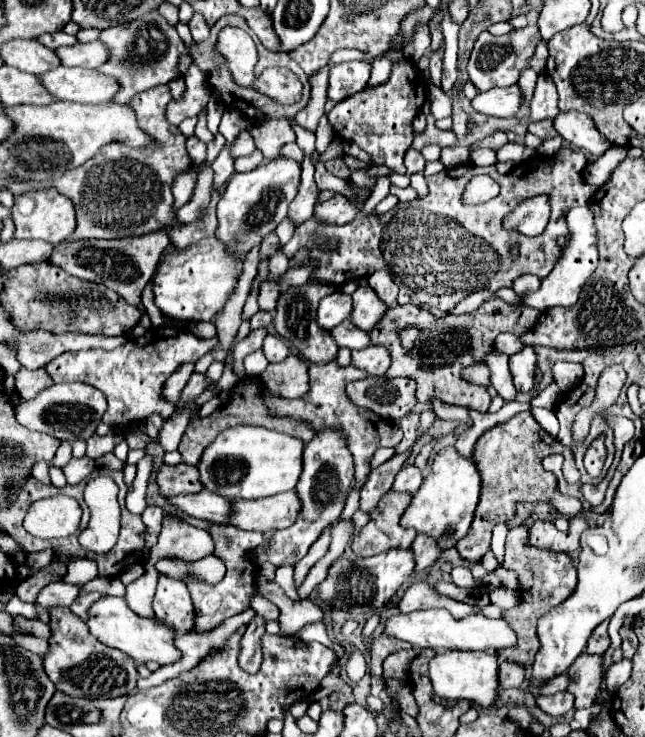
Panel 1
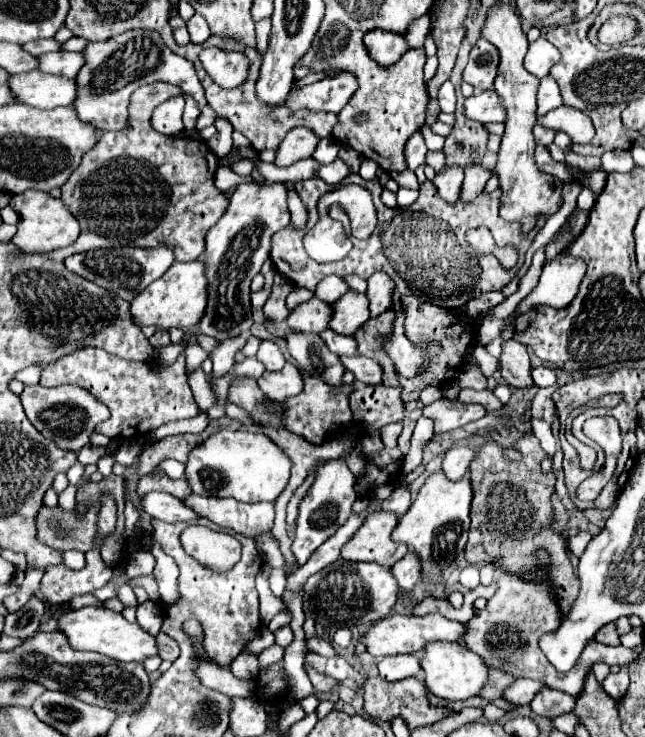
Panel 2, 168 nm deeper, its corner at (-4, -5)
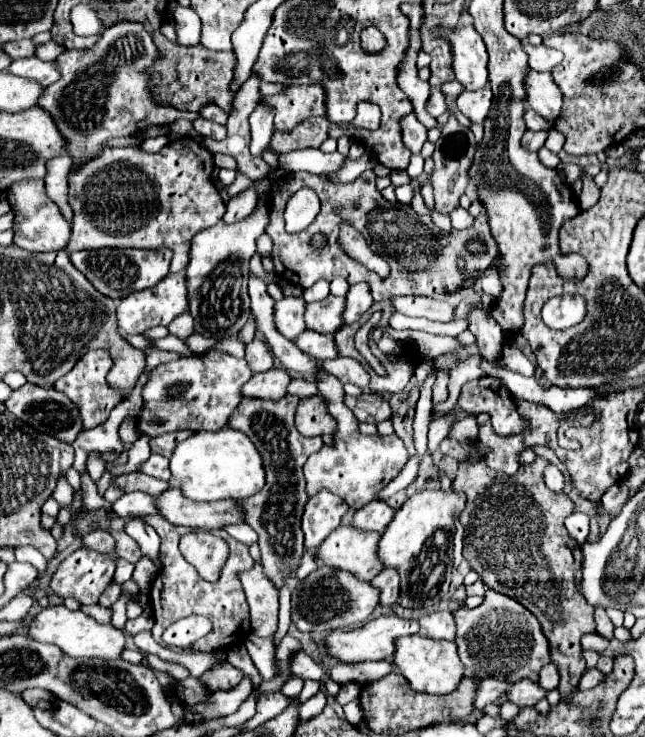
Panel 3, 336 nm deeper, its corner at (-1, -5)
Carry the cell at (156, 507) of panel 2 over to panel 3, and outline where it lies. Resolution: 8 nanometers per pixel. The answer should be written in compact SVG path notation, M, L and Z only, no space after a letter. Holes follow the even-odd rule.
M141 491L137 493L125 493L121 499L113 503L113 511L121 517L145 517L145 515L157 515L157 505L153 503L155 497L145 495Z

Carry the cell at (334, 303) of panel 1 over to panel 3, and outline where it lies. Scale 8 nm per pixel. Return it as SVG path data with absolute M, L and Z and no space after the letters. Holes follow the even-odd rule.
M285 297L275 303L275 325L287 339L295 341L305 331L305 301L301 297Z

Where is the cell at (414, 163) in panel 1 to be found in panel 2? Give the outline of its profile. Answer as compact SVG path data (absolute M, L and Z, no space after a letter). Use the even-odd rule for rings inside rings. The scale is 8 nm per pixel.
M416 131L408 143L406 143L406 163L410 171L416 171L422 163L424 163L424 155L426 155L426 145L424 145L424 137L420 131Z

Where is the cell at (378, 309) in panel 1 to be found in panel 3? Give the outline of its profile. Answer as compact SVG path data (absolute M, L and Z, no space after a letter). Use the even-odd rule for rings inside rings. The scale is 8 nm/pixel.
M329 295L325 301L307 303L305 323L317 333L333 333L341 323L341 311L345 311L345 297Z

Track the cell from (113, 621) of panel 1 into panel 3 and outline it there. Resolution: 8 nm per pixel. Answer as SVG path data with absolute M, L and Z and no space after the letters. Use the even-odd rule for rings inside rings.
M55 605L43 609L33 621L27 635L41 643L53 643L61 647L63 653L71 657L101 657L101 659L119 659L125 651L125 633L117 627L97 623L91 615L83 611L71 611L65 605Z

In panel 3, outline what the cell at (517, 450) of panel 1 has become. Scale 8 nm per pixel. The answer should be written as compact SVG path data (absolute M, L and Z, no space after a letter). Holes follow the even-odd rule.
M471 457L459 465L453 487L467 495L467 507L461 513L461 525L465 529L463 557L491 589L517 599L539 619L543 633L549 639L551 661L559 667L561 681L557 689L561 693L561 701L567 703L577 693L579 679L585 671L585 659L579 641L585 633L595 633L595 621L593 607L585 601L583 595L579 595L575 583L575 577L581 569L581 547L569 537L565 529L565 517L573 513L573 503L565 495L555 495L543 485L545 465L547 461L543 457L535 457L531 465L521 465L519 471L509 477L505 473L489 469L483 457Z

